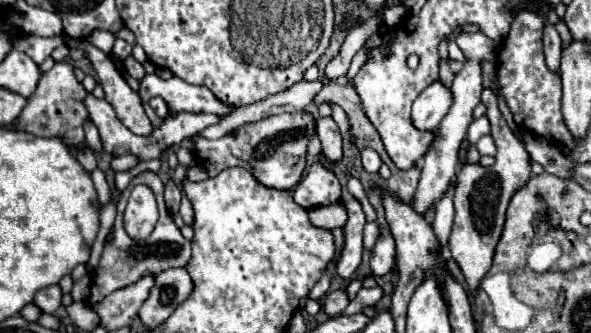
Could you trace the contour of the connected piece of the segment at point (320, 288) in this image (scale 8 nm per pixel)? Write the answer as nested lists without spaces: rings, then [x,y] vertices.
[[[332,263],[328,265],[328,269],[326,269],[326,273],[322,275],[322,279],[312,287],[312,291],[310,291],[310,299],[316,299],[316,301],[320,301],[320,299],[324,299],[324,295],[328,293],[328,289],[330,289],[330,281],[332,281],[332,277],[334,277],[334,273],[336,271],[330,271],[330,267],[332,267]]]

